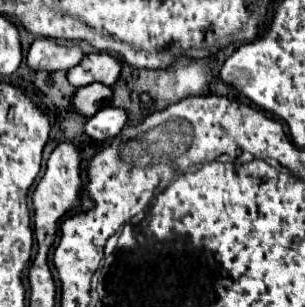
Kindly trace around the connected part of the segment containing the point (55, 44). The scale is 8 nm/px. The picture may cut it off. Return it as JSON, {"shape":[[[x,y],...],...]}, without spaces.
{"shape":[[[38,38],[32,42],[26,64],[32,70],[46,70],[46,72],[56,72],[56,70],[68,70],[76,66],[82,60],[84,52],[76,44],[62,44],[58,40],[48,40],[48,38]]]}

